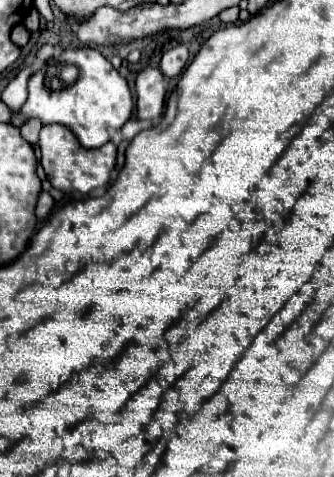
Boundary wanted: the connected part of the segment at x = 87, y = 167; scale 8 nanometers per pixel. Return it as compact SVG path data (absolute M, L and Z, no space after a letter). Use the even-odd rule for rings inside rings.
M48 124L42 126L40 130L40 150L42 150L42 158L40 164L46 172L48 182L62 190L62 192L90 192L98 186L104 186L110 180L110 172L116 164L116 146L112 142L106 142L100 148L82 148L80 142L76 140L76 136L62 124Z

